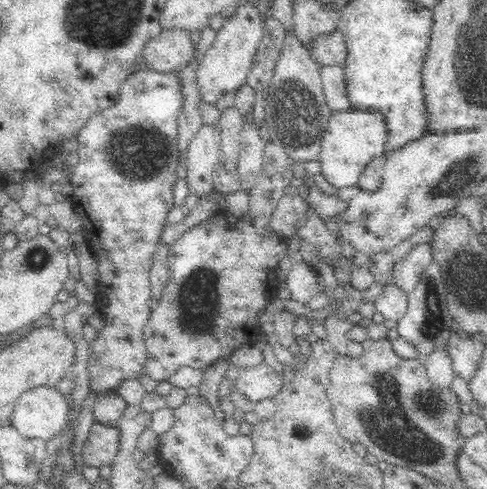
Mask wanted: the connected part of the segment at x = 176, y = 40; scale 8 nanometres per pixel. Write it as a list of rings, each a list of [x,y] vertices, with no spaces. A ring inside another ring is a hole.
[[[167,28],[149,42],[146,42],[141,66],[148,65],[156,70],[177,72],[182,66],[188,66],[194,58],[195,46],[190,38],[191,30],[182,28]]]

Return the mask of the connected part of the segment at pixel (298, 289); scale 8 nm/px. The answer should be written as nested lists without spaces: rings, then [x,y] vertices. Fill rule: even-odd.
[[[296,261],[288,273],[286,284],[292,298],[306,303],[319,294],[318,274],[314,266],[304,261]]]

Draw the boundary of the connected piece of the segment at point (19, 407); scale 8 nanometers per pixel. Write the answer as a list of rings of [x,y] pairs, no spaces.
[[[40,385],[23,392],[16,401],[11,422],[26,437],[40,437],[48,440],[60,434],[66,428],[69,400],[67,394],[62,393],[56,386]]]

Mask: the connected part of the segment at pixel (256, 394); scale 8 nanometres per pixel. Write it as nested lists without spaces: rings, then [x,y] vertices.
[[[263,360],[260,364],[242,370],[236,386],[257,401],[276,396],[281,391],[284,380],[286,380],[284,373]]]

